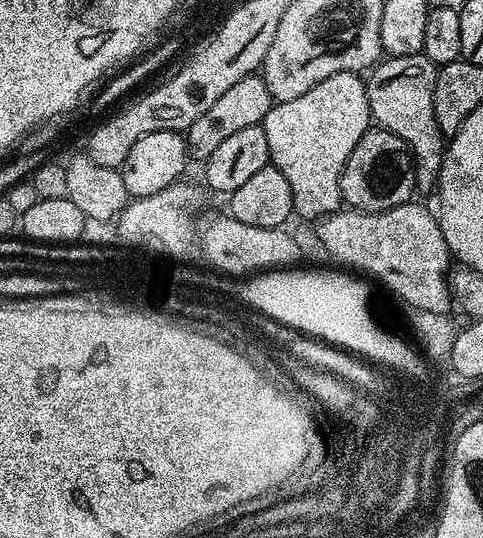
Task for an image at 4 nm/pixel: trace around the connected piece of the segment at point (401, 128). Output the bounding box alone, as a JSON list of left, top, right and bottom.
[365,52,446,193]

